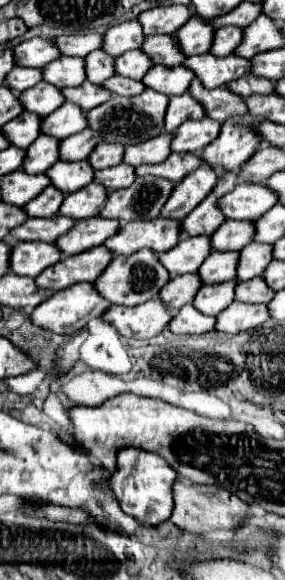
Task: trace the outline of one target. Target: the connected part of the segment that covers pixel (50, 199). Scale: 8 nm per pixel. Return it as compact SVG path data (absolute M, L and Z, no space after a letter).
M46 186L34 200L30 200L22 210L28 218L52 218L56 216L60 204L64 200L64 194L58 192L54 186Z

